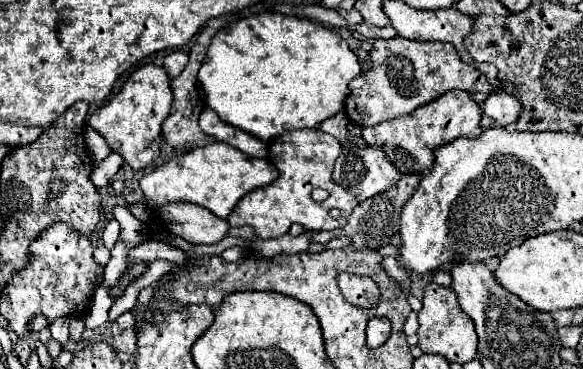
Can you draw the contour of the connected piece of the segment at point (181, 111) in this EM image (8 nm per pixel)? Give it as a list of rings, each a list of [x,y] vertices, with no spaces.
[[[216,17],[216,19],[212,19],[212,21],[200,31],[200,35],[196,37],[196,43],[194,43],[192,49],[190,49],[190,55],[188,55],[190,59],[188,59],[186,69],[184,69],[178,77],[174,77],[174,79],[170,81],[174,101],[172,101],[170,115],[168,115],[168,117],[164,119],[164,123],[162,123],[162,133],[164,133],[166,141],[168,141],[172,147],[176,147],[176,149],[194,149],[194,147],[210,145],[210,143],[216,141],[214,137],[206,135],[206,133],[198,127],[198,117],[200,117],[200,113],[204,111],[204,101],[202,101],[200,91],[198,91],[198,87],[196,87],[196,75],[198,75],[198,69],[200,69],[200,65],[202,65],[202,61],[204,61],[204,57],[206,57],[206,49],[208,49],[208,45],[210,45],[214,33],[220,31],[220,27],[222,27],[224,23],[226,23],[226,17]]]

